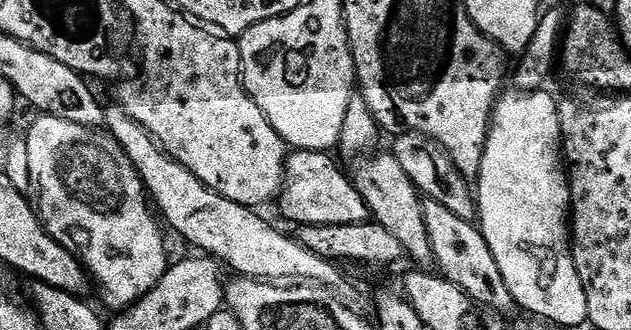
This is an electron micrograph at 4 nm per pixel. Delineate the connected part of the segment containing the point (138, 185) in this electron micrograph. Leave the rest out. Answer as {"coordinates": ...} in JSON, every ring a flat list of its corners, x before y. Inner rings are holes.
{"coordinates":[[40,114,37,119,26,133,31,193,36,194,35,212,48,235,58,240,58,244,62,244,62,248,73,254,88,271,89,279,100,289,101,300,112,312,127,310,150,293,170,265,161,223,150,205,144,181,134,164,130,164,130,156,126,156,122,144,118,144,107,129,74,124,74,120,53,114]]}

